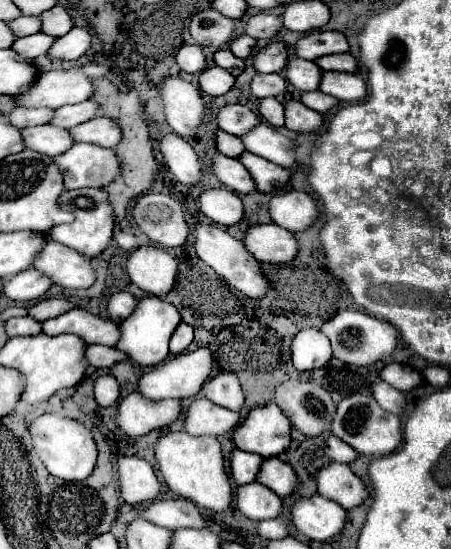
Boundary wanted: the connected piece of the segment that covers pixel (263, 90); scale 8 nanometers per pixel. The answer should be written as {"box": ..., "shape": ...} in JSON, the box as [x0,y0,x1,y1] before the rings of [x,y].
{"box":[252,73,286,99],"shape":[[[258,73],[252,79],[252,95],[266,99],[266,97],[284,97],[286,95],[286,79],[278,73]]]}

